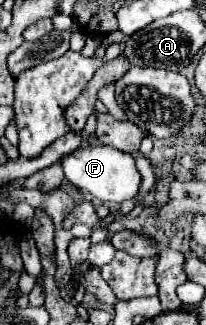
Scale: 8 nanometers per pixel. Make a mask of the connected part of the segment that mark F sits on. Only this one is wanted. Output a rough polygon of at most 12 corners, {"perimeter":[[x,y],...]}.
{"perimeter":[[111,146],[61,160],[65,180],[101,202],[131,200],[141,174]]}

